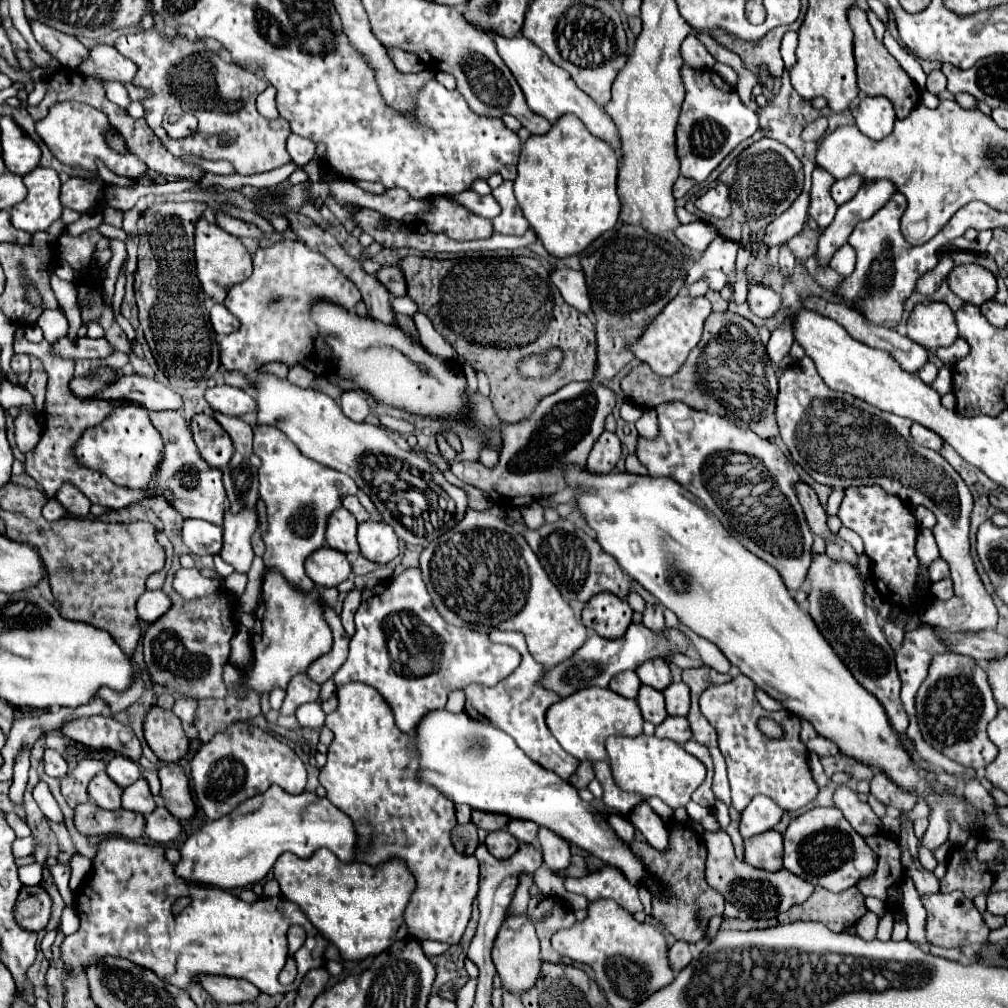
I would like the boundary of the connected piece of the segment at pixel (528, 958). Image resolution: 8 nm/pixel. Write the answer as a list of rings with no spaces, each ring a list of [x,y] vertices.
[[[512,915],[512,917],[504,919],[504,923],[496,935],[496,941],[494,941],[492,959],[494,959],[496,971],[502,979],[502,987],[506,991],[524,993],[526,989],[534,987],[534,981],[540,973],[540,945],[538,945],[536,929],[530,923],[528,915]]]

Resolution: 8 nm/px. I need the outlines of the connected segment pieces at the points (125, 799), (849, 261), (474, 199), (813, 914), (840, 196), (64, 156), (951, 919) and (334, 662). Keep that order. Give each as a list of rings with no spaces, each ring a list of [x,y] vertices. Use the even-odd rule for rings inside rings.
[[[140,777],[136,783],[132,783],[130,787],[124,789],[124,793],[122,793],[122,807],[128,809],[128,811],[142,813],[144,817],[154,811],[154,807],[156,807],[154,795],[150,793],[148,781],[144,777]]]
[[[846,243],[846,245],[842,245],[842,247],[834,253],[834,257],[832,257],[832,261],[830,261],[830,267],[832,267],[836,273],[840,273],[842,277],[848,277],[848,275],[854,271],[854,261],[856,261],[854,249]]]
[[[470,189],[462,191],[460,195],[454,195],[452,199],[456,199],[456,201],[462,203],[464,207],[468,207],[472,213],[476,213],[476,215],[480,215],[480,217],[484,217],[484,219],[494,219],[494,217],[498,217],[500,211],[502,211],[500,205],[498,205],[498,201],[496,201],[492,195],[480,197],[478,193],[474,193],[474,191],[470,191]]]
[[[816,887],[814,893],[810,895],[810,899],[808,899],[806,903],[794,905],[792,909],[788,909],[786,913],[780,913],[780,915],[774,917],[774,919],[754,921],[754,927],[750,927],[750,925],[752,925],[750,919],[746,919],[746,921],[728,919],[728,923],[726,923],[726,919],[724,919],[722,925],[720,925],[720,929],[726,929],[726,927],[728,927],[728,929],[766,929],[766,927],[776,927],[776,925],[790,923],[790,921],[820,921],[820,923],[824,923],[830,931],[842,933],[842,931],[846,931],[848,927],[854,927],[854,925],[858,923],[858,919],[860,919],[862,915],[866,915],[866,911],[868,911],[868,909],[866,909],[866,905],[864,905],[864,895],[862,895],[856,887],[850,887],[850,889],[846,889],[846,891],[842,891],[842,893],[830,893],[830,891],[826,891],[826,889]]]
[[[850,175],[850,177],[846,177],[846,179],[838,179],[838,181],[830,187],[830,195],[832,195],[832,199],[834,199],[838,205],[842,205],[842,203],[846,203],[848,199],[852,199],[852,197],[858,193],[858,189],[862,187],[862,183],[864,183],[864,179],[862,179],[860,175]]]
[[[56,103],[54,107],[50,107],[50,113],[36,123],[36,133],[44,139],[44,143],[48,145],[48,149],[52,151],[52,155],[56,159],[60,159],[66,165],[72,165],[76,169],[82,169],[86,173],[96,173],[96,159],[102,159],[110,171],[114,171],[116,175],[126,175],[132,179],[144,177],[146,175],[146,165],[132,153],[126,155],[118,155],[114,153],[106,141],[104,141],[104,133],[114,129],[106,115],[90,105],[82,105],[82,103]]]
[[[954,891],[954,893],[936,893],[936,895],[924,895],[922,903],[928,911],[928,919],[926,919],[926,937],[932,945],[938,947],[964,947],[964,945],[976,945],[980,947],[982,943],[988,941],[988,933],[990,929],[986,927],[986,923],[982,921],[980,911],[976,909],[976,905],[964,897],[962,891]]]
[[[328,605],[324,607],[324,617],[326,617],[326,621],[328,621],[332,633],[334,633],[334,645],[332,645],[330,653],[316,659],[316,663],[310,665],[308,671],[306,671],[306,675],[318,685],[326,683],[342,667],[342,663],[346,661],[348,641],[350,641],[350,637],[346,635],[346,631],[344,631],[344,627],[340,623],[340,617],[332,611],[332,607],[328,607]]]

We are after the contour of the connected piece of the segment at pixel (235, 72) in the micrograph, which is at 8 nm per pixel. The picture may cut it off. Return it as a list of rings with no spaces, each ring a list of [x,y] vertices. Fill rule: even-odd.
[[[154,27],[136,35],[120,35],[114,47],[138,65],[134,85],[152,91],[150,99],[140,101],[144,117],[172,155],[198,155],[208,161],[224,159],[230,161],[240,175],[272,171],[290,161],[286,151],[290,125],[286,119],[266,119],[256,111],[256,97],[268,87],[264,77],[238,67],[234,61],[224,61],[216,51],[210,51],[204,41],[164,37]],[[170,105],[180,105],[198,119],[198,129],[192,137],[168,137],[162,127],[162,115]]]

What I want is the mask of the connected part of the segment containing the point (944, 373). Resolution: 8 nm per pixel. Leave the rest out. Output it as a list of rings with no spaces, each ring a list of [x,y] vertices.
[[[943,366],[938,372],[938,377],[936,381],[932,383],[932,387],[940,393],[940,395],[944,395],[944,393],[950,393],[953,391],[953,380],[952,380],[952,369],[946,366]]]

